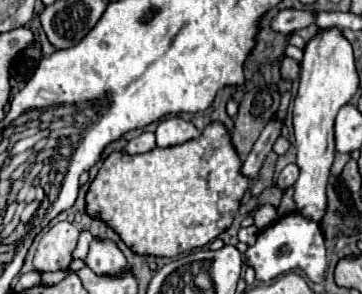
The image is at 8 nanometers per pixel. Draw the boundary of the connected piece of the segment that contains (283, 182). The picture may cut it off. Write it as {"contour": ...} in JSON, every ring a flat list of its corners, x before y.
{"contour":[[289,164,289,166,285,166,283,172,281,172,279,178,277,178,277,188,279,188,281,192,285,192,287,188,291,188,291,186,295,184,297,176,299,176,299,168,297,168,297,164]]}

